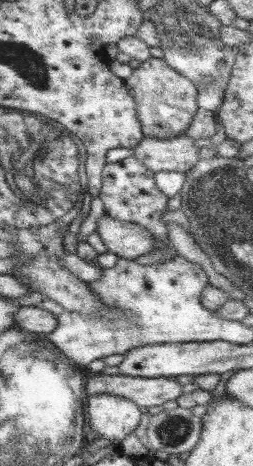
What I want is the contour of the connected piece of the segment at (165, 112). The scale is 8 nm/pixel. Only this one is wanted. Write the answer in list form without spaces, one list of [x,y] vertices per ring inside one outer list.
[[[150,59],[141,62],[127,80],[129,94],[136,99],[137,118],[140,119],[144,135],[169,139],[186,134],[192,127],[199,111],[199,87],[177,73],[163,59]]]

